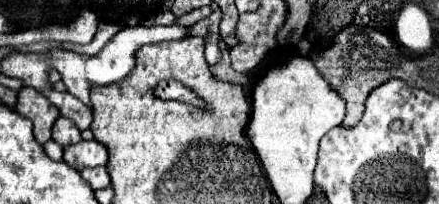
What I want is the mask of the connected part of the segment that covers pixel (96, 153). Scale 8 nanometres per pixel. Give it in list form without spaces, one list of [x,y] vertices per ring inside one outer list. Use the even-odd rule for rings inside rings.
[[[81,141],[63,149],[63,161],[73,169],[81,171],[85,167],[101,167],[107,163],[107,149],[97,141]]]

